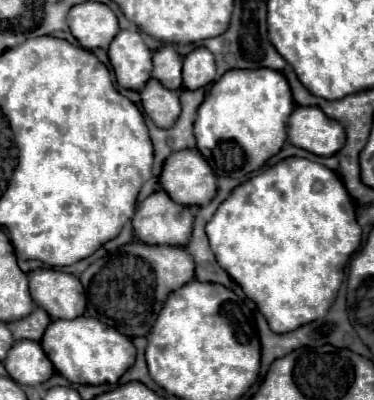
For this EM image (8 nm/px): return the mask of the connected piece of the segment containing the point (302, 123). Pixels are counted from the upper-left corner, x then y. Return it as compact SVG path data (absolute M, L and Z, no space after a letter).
M296 106L288 118L288 140L316 156L334 156L344 146L346 134L316 106Z

